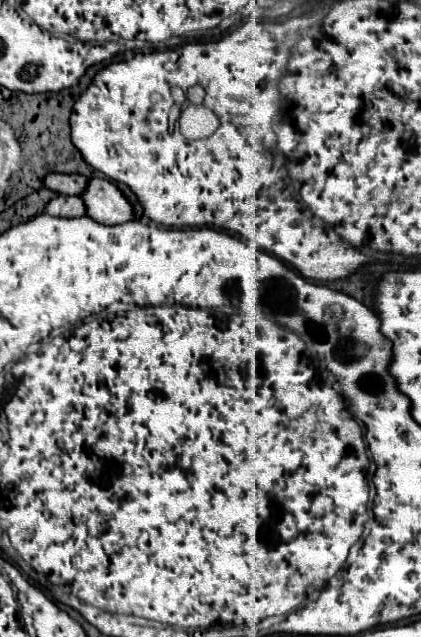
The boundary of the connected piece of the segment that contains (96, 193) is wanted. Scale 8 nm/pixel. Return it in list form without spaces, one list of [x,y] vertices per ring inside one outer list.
[[[91,178],[81,194],[87,216],[99,224],[123,224],[133,220],[133,208],[121,190],[105,178]]]

